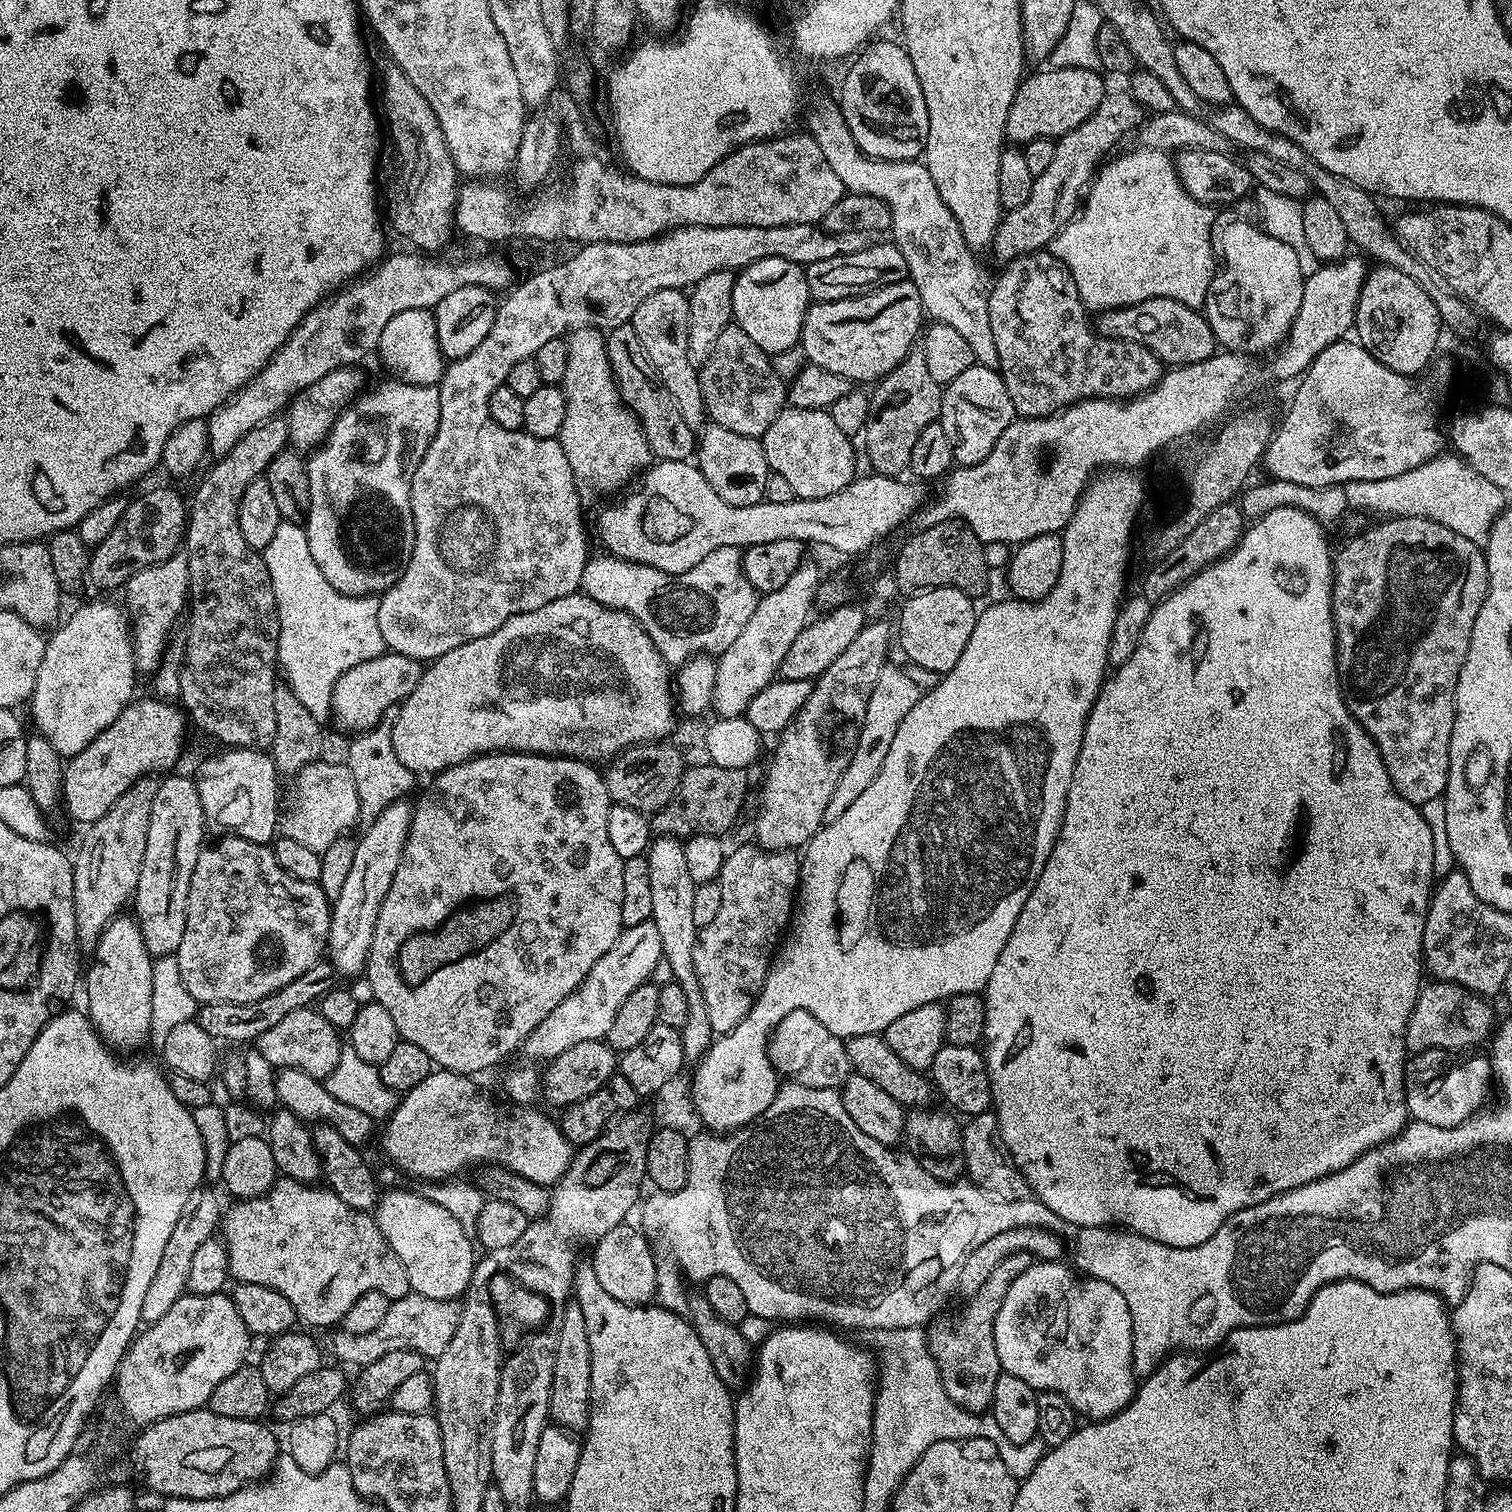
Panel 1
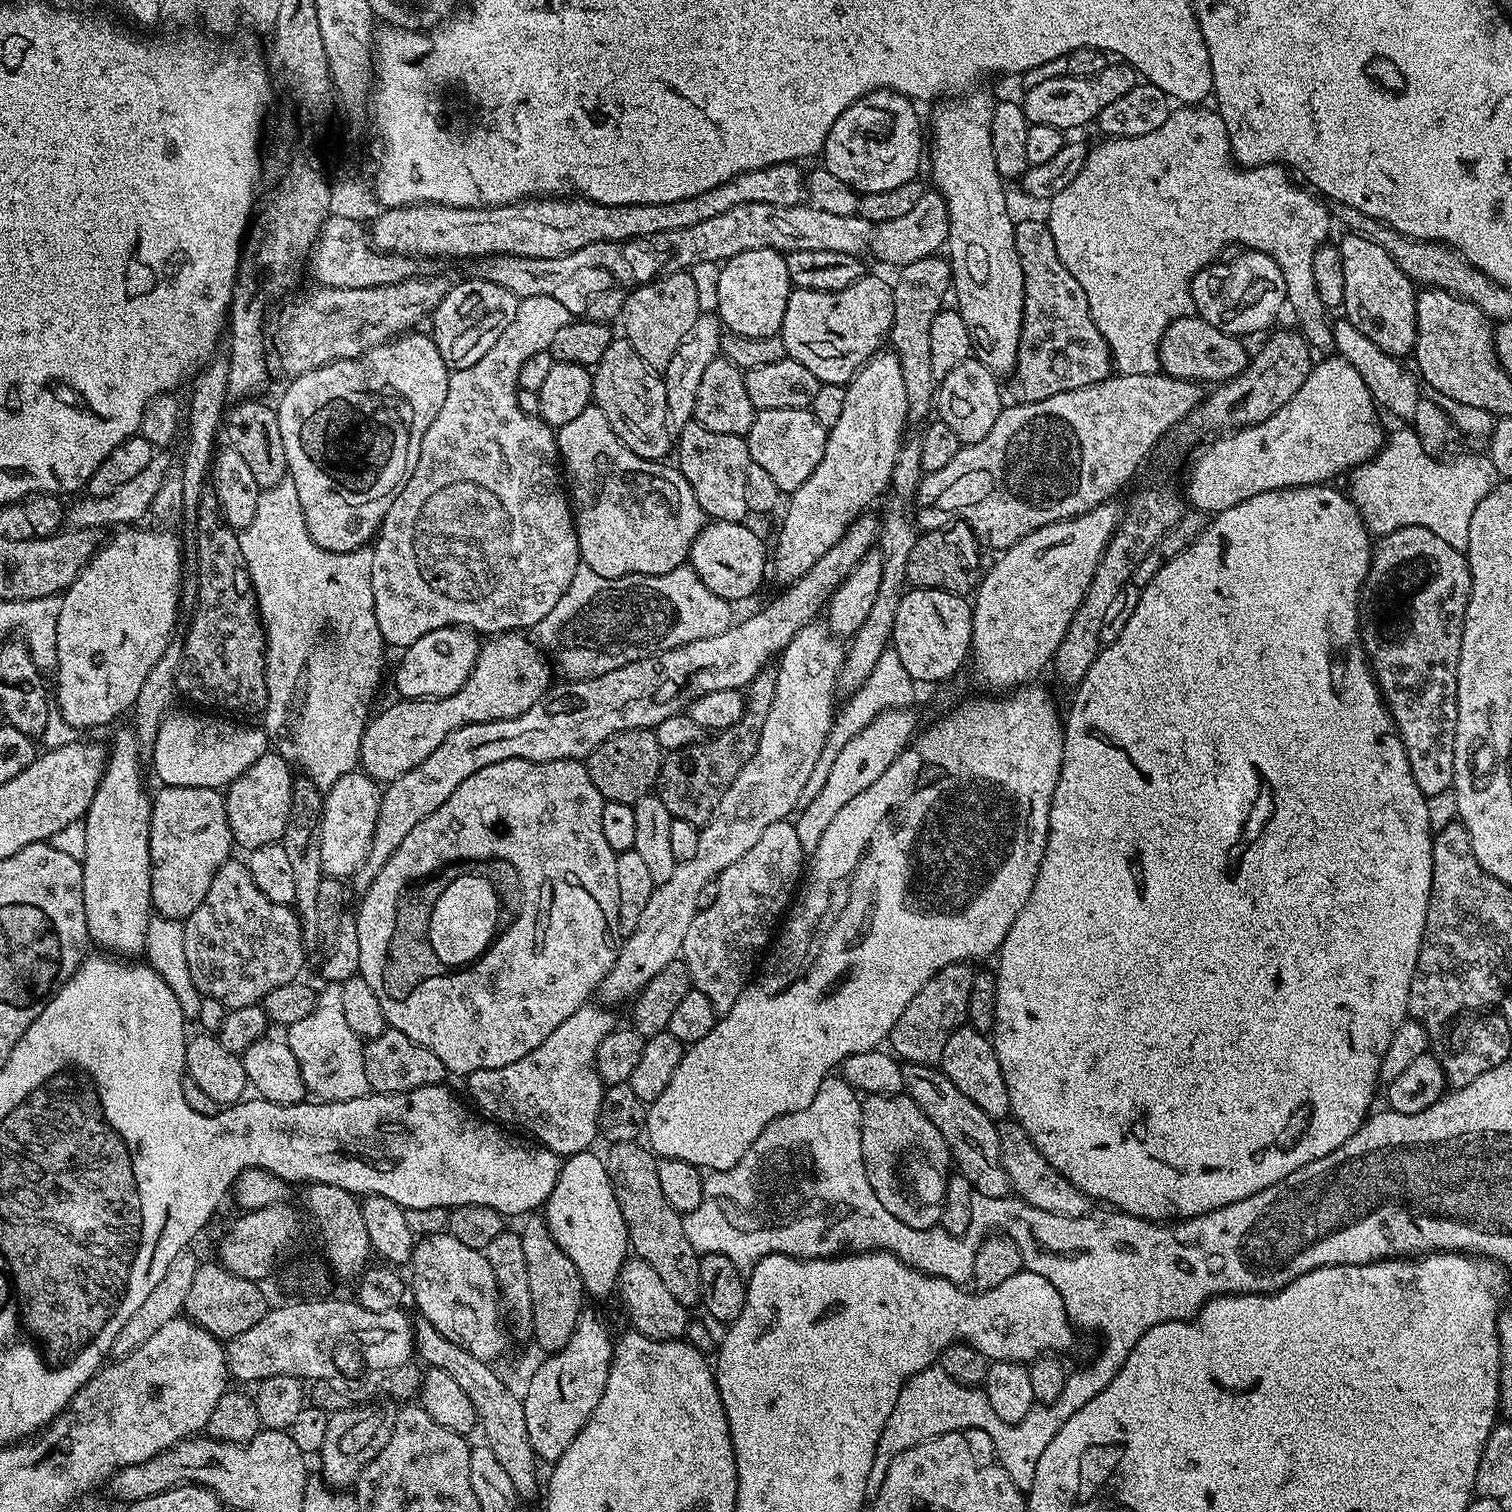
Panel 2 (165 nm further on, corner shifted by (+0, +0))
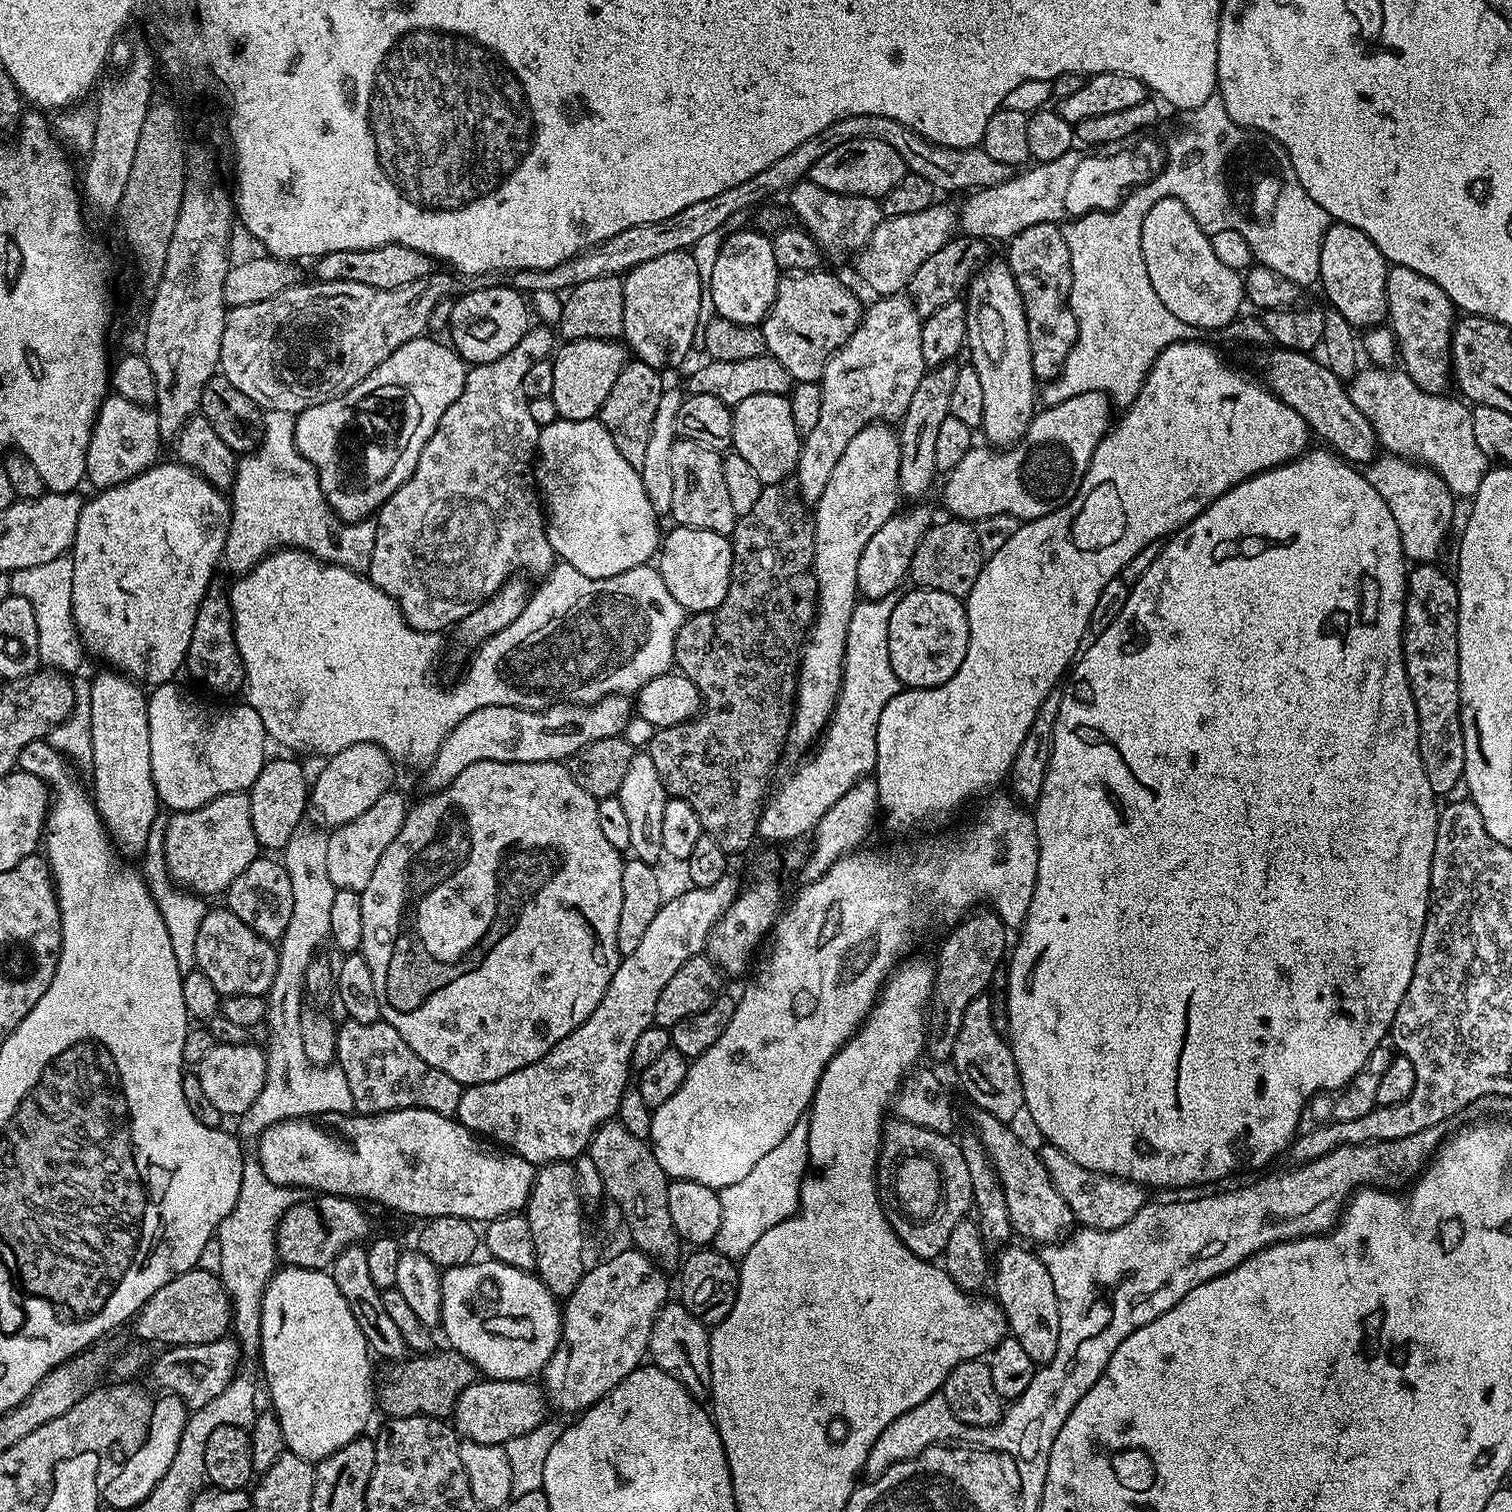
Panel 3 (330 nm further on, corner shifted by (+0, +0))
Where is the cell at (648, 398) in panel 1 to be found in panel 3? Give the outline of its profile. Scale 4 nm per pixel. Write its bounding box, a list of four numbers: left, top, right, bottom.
[599,358,666,468]

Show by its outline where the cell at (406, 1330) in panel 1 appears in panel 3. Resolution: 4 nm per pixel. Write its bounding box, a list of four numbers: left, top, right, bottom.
[152,1338,242,1410]

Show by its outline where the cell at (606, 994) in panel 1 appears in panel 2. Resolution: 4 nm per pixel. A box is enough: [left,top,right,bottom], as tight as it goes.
[602,622,845,1005]

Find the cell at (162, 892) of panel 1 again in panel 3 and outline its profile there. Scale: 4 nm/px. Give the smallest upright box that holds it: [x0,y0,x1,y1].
[164,791,262,898]

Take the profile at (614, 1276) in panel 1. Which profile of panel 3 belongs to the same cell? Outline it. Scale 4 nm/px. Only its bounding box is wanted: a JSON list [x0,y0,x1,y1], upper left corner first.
[648,1302,712,1402]

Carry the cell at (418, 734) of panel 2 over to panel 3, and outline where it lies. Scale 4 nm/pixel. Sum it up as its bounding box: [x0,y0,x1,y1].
[310,742,398,829]

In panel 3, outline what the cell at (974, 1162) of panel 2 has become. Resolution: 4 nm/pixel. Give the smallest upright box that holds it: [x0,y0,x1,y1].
[972,1110,1074,1246]

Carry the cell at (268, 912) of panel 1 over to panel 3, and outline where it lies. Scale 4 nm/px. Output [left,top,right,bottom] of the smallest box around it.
[194,906,280,997]

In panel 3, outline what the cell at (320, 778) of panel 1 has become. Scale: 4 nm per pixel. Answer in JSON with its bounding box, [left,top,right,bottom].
[326,791,410,893]

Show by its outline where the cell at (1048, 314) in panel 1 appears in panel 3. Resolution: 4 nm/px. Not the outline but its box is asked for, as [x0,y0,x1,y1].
[1007,223,1078,382]

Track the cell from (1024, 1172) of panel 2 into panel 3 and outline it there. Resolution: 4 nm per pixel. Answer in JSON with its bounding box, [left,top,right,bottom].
[1038,1142,1146,1232]

